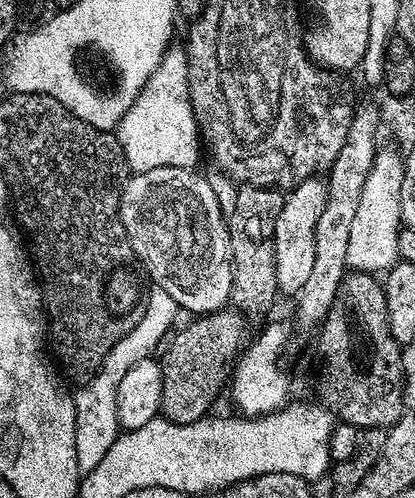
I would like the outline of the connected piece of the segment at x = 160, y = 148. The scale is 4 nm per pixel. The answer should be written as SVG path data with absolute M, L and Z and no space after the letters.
M169 46L158 69L136 98L134 105L116 126L115 137L122 145L124 156L133 172L163 167L197 166L202 151L202 128L196 122L190 93L190 65L183 46Z

